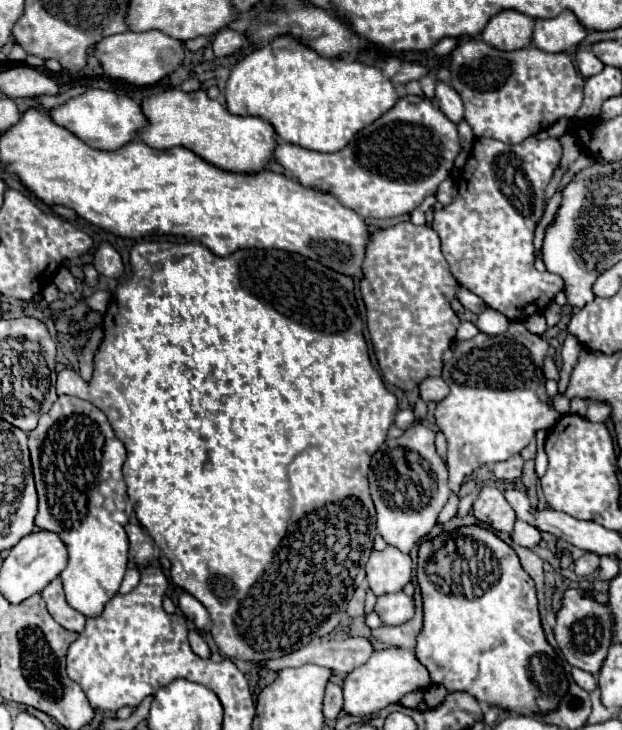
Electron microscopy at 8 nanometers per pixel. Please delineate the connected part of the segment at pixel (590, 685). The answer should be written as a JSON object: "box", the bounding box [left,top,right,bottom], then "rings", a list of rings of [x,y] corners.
{"box":[571,668,595,692],"rings":[[[571,668],[571,676],[573,676],[575,684],[577,684],[579,688],[587,690],[587,692],[591,692],[591,690],[595,688],[595,678],[593,678],[589,672],[579,670],[579,668]]]}

